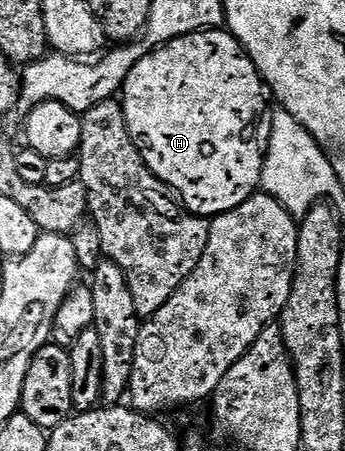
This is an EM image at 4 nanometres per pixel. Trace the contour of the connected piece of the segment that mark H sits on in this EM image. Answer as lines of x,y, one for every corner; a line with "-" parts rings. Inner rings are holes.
205,29
202,33
189,33
154,50
144,59
140,59
140,63
136,63
136,67
132,67
132,71
128,71
128,79
122,84
120,100
126,126
132,135
132,143
140,151
144,163
158,176
159,181
165,188
176,194
177,200
188,212
195,213
197,217
213,219
220,216
221,213
240,207
250,196
259,192
262,183
264,145
261,140
258,142
258,137
254,134
254,124
257,123
258,116
262,112
264,112
263,114
267,112
266,104
271,104
272,97
267,90
265,79
260,75
260,71
252,63
252,59
242,48
242,44
229,31

